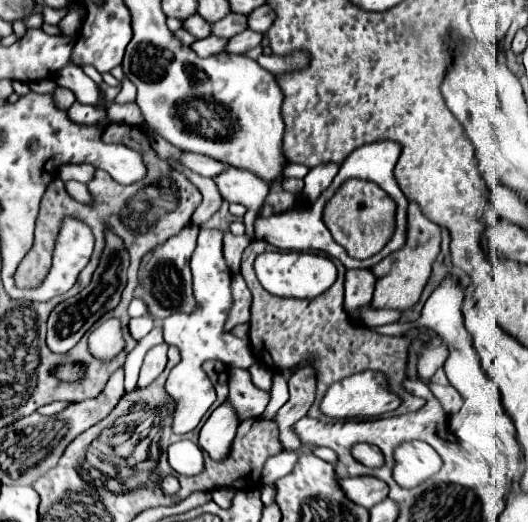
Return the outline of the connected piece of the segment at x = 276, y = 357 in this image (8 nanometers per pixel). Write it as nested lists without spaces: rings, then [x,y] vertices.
[[[254,240],[250,243],[242,255],[240,270],[242,277],[239,275],[231,277],[233,305],[227,315],[225,329],[235,327],[237,323],[247,323],[249,303],[253,296],[249,339],[251,339],[255,357],[275,371],[295,369],[301,365],[313,367],[317,371],[317,393],[315,393],[317,403],[321,403],[327,387],[333,381],[341,381],[349,375],[355,375],[367,369],[385,373],[387,381],[391,385],[397,385],[395,391],[399,391],[401,381],[405,379],[407,345],[410,341],[406,335],[399,337],[379,335],[367,327],[349,323],[349,315],[343,309],[345,267],[339,261],[333,261],[339,275],[337,275],[337,281],[331,285],[331,289],[327,289],[327,293],[323,293],[321,297],[313,297],[311,300],[275,297],[262,287],[253,268],[255,258],[264,251],[262,243],[264,243],[262,240]]]

